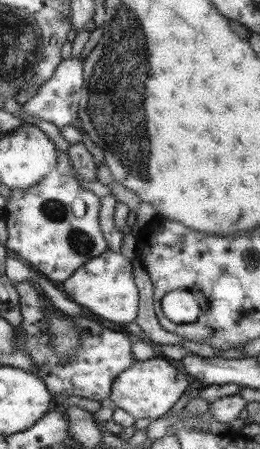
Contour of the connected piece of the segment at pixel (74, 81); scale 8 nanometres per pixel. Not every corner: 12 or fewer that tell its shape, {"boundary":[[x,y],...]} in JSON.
{"boundary":[[67,56],[21,112],[57,127],[78,116],[82,60]]}

